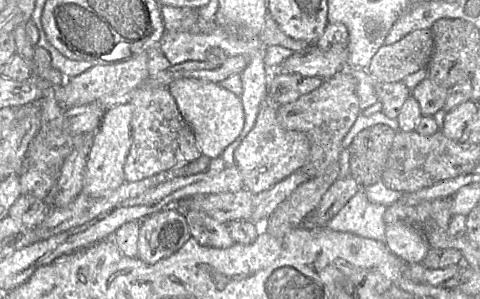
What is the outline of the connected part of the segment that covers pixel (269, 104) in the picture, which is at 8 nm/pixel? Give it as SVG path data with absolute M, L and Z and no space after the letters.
M270 96L262 102L255 124L235 151L235 165L242 176L244 189L257 195L269 190L292 173L300 170L309 160L310 142L299 131L282 127L278 120L279 106Z

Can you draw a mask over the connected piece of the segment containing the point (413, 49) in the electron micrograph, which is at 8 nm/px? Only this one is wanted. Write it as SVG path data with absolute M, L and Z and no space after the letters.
M415 30L392 45L383 45L372 57L367 72L378 82L403 82L410 74L426 69L432 51L431 31Z

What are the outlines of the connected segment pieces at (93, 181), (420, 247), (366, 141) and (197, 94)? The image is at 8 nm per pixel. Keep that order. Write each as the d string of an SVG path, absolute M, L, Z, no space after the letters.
M129 104L114 106L106 110L90 150L82 193L97 198L117 190L126 182L124 165L132 146L131 121L133 107Z
M406 223L388 224L385 243L405 263L422 263L430 250L426 237Z
M384 124L362 130L348 148L351 176L361 188L382 180L395 131Z
M179 78L171 83L169 90L192 128L202 155L210 159L220 157L244 127L245 116L240 97L219 84L195 78Z

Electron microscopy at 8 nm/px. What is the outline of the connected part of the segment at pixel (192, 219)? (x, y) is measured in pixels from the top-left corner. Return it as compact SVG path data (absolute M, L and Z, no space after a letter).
M190 211L185 214L185 217L191 236L200 245L213 248L228 248L235 243L228 230L228 225L215 220L204 211Z

